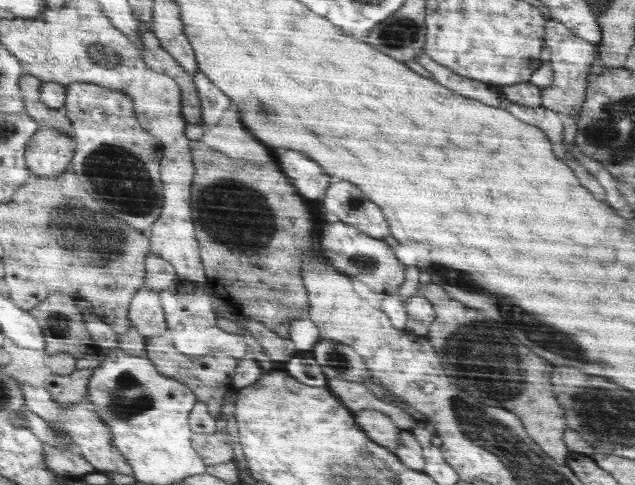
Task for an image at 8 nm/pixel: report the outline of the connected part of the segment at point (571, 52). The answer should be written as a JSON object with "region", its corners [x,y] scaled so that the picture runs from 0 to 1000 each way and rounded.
{"region":[[[863,37],[858,91],[868,109],[865,132],[869,140],[871,169],[868,175],[852,181],[850,219],[863,223],[882,239],[896,239],[898,235],[901,239],[912,235],[913,239],[913,229],[910,227],[920,214],[921,200],[924,198],[932,132],[937,130],[943,95],[904,72],[896,62],[896,56],[871,37]]]}

